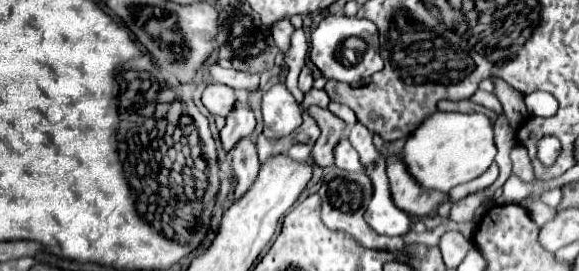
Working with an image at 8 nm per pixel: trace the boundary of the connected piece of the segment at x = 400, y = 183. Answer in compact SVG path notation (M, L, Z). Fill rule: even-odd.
M390 155L386 159L386 169L388 169L388 177L390 177L390 187L392 187L392 199L408 215L424 217L438 207L438 203L444 199L444 195L434 189L426 191L420 183L416 183L416 179L410 175L410 171L406 171L406 167L408 165L398 155Z

